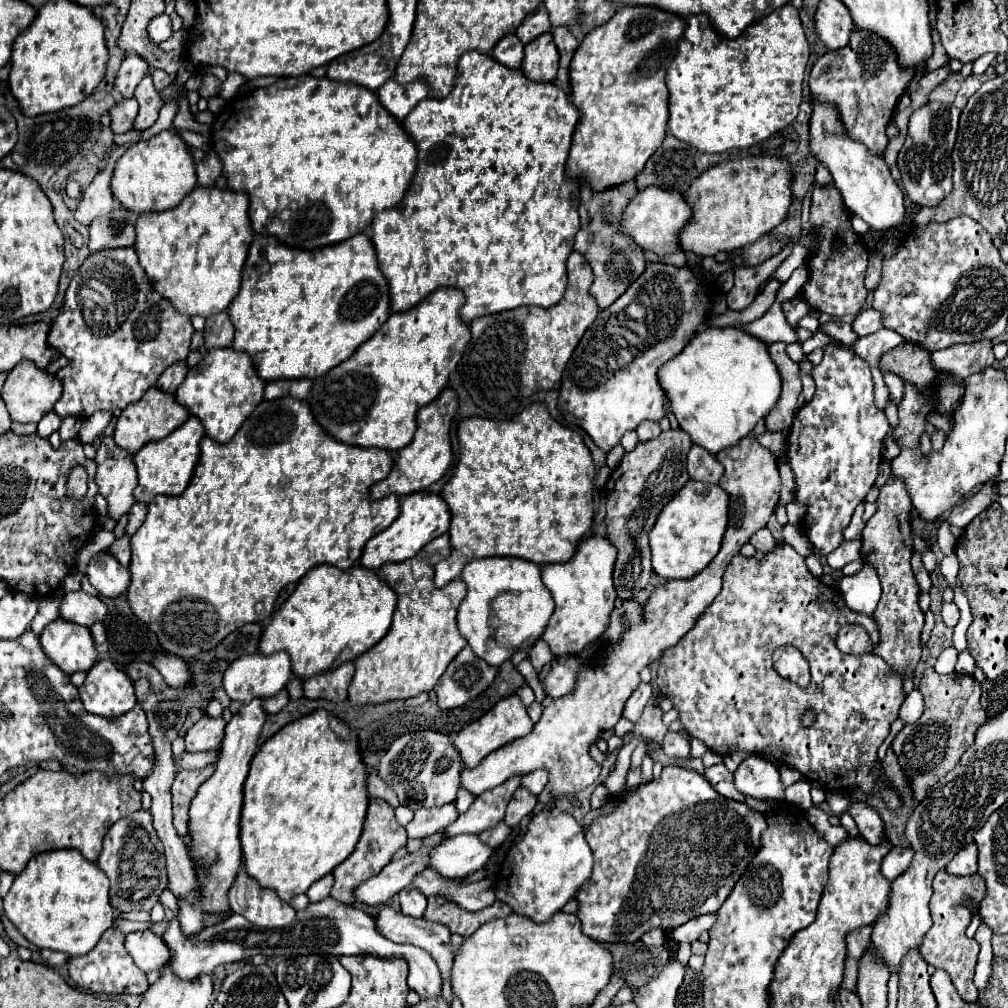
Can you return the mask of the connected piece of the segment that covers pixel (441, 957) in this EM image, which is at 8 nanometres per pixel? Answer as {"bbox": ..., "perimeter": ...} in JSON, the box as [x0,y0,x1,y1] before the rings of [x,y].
{"bbox":[377,907,455,1003],"perimeter":[[[383,907],[379,911],[379,915],[377,915],[377,929],[385,937],[395,941],[395,943],[409,943],[409,945],[421,947],[421,949],[431,953],[431,957],[437,963],[437,967],[441,971],[441,977],[443,977],[443,995],[451,1003],[453,993],[451,993],[451,985],[449,985],[449,969],[453,967],[453,953],[455,953],[455,949],[451,945],[451,931],[445,925],[441,925],[441,923],[431,923],[427,919],[413,919],[413,917],[407,917],[403,913],[397,913],[397,911],[389,909],[389,907]]]}

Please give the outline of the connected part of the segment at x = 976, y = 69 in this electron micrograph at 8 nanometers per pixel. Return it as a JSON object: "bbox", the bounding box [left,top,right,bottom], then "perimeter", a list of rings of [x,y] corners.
{"bbox":[973,53,997,75],"perimeter":[[[985,53],[985,55],[981,55],[981,57],[975,61],[975,65],[973,65],[973,73],[975,73],[975,75],[985,73],[985,71],[987,71],[987,67],[995,65],[995,59],[997,59],[997,55],[995,55],[995,53]]]}

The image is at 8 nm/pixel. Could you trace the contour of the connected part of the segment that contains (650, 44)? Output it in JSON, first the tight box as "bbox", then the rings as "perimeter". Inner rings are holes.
{"bbox":[567,5,685,189],"perimeter":[[[625,5],[597,29],[591,29],[583,43],[577,47],[571,61],[571,101],[581,109],[577,131],[573,133],[573,145],[567,159],[569,177],[589,181],[593,189],[607,189],[623,181],[631,181],[641,173],[645,161],[661,147],[667,135],[667,69],[677,55],[677,43],[683,35],[685,19],[659,7]]]}

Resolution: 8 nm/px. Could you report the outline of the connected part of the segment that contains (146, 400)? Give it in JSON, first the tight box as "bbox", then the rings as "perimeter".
{"bbox":[113,387,189,453],"perimeter":[[[153,387],[153,389],[149,389],[149,393],[145,393],[145,397],[141,397],[141,401],[131,403],[129,407],[123,409],[123,413],[119,415],[113,439],[119,447],[123,447],[131,453],[137,453],[137,449],[141,449],[145,443],[167,437],[173,429],[183,425],[183,421],[187,417],[189,417],[189,409],[183,409],[181,403],[177,403],[175,395],[161,393],[161,389]]]}

